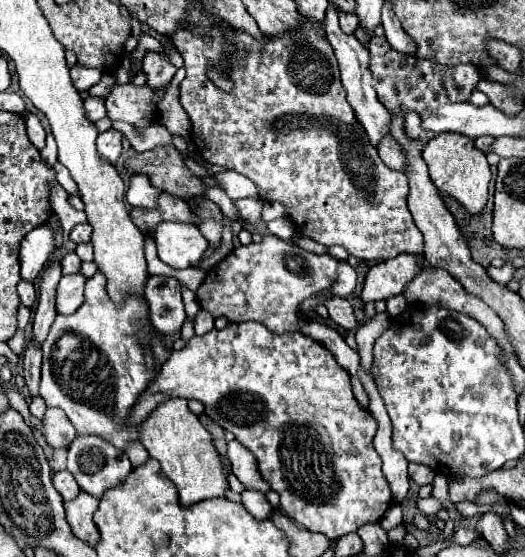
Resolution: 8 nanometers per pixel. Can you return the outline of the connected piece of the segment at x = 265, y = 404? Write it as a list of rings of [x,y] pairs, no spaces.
[[[259,322],[229,324],[223,330],[193,336],[183,350],[171,352],[159,374],[137,398],[129,414],[129,424],[141,424],[151,410],[171,396],[203,402],[207,416],[223,430],[233,432],[235,438],[255,454],[261,476],[281,496],[283,514],[309,532],[325,534],[329,540],[335,540],[357,532],[363,524],[381,520],[391,506],[391,490],[381,472],[381,458],[373,448],[377,422],[355,400],[347,370],[313,338],[299,332],[273,334]]]

